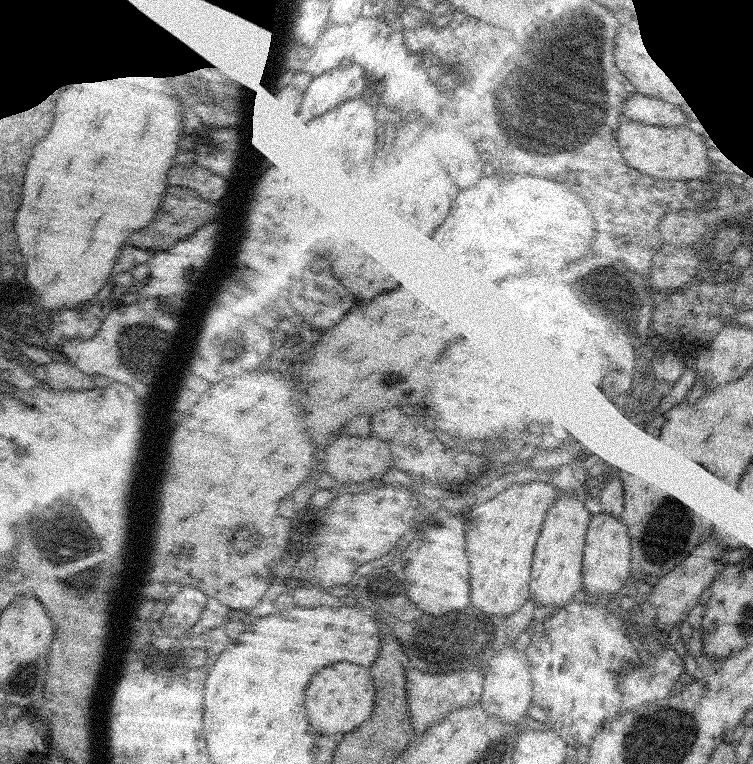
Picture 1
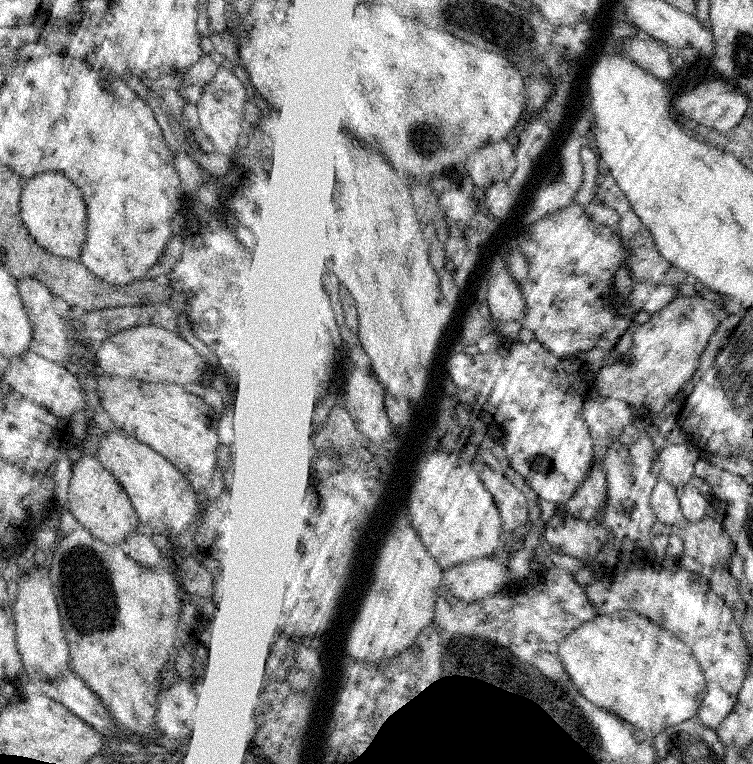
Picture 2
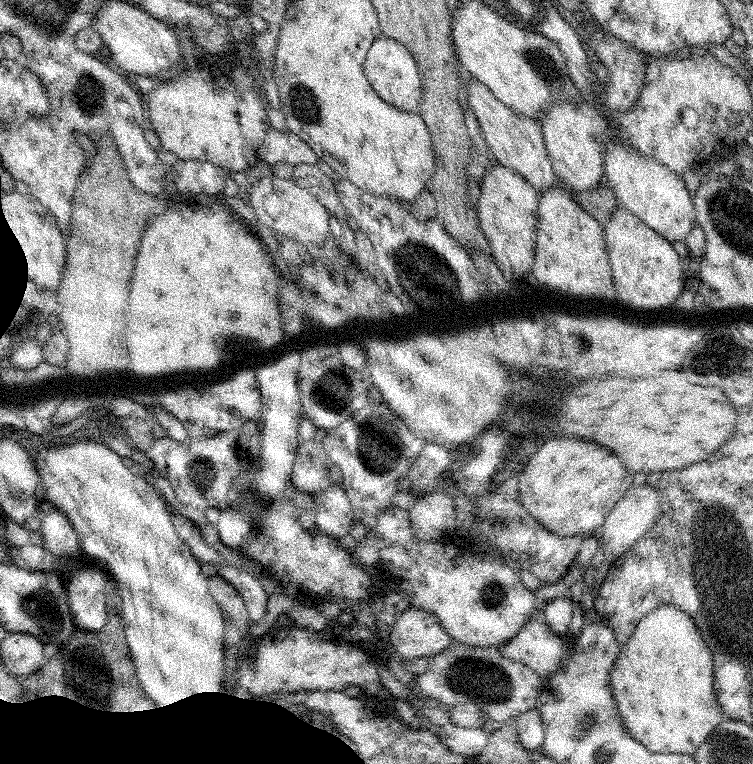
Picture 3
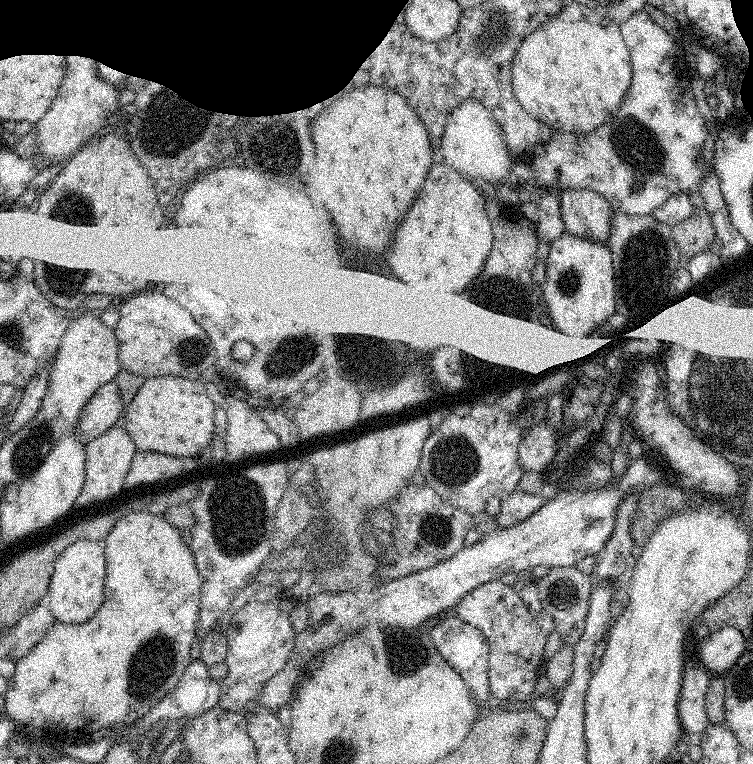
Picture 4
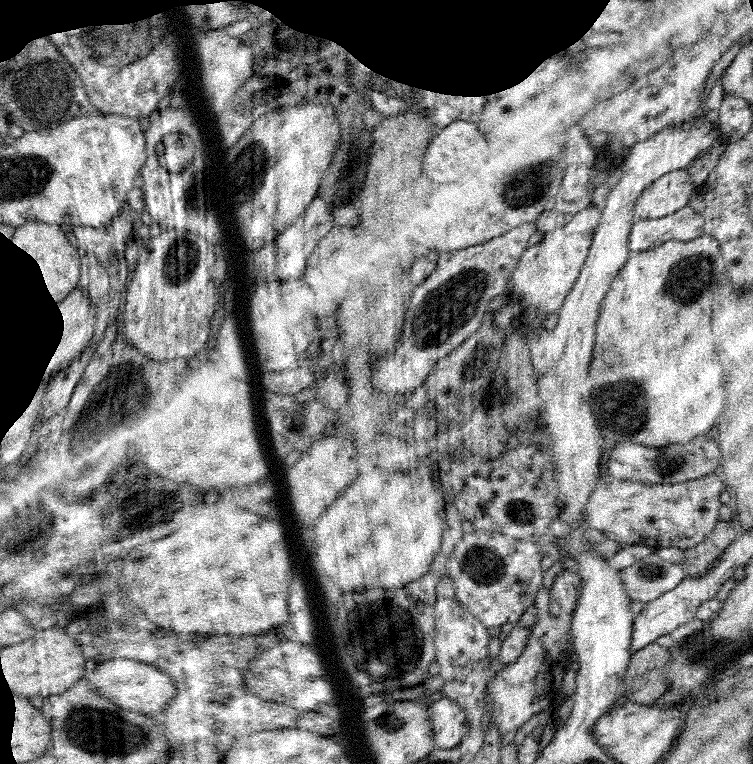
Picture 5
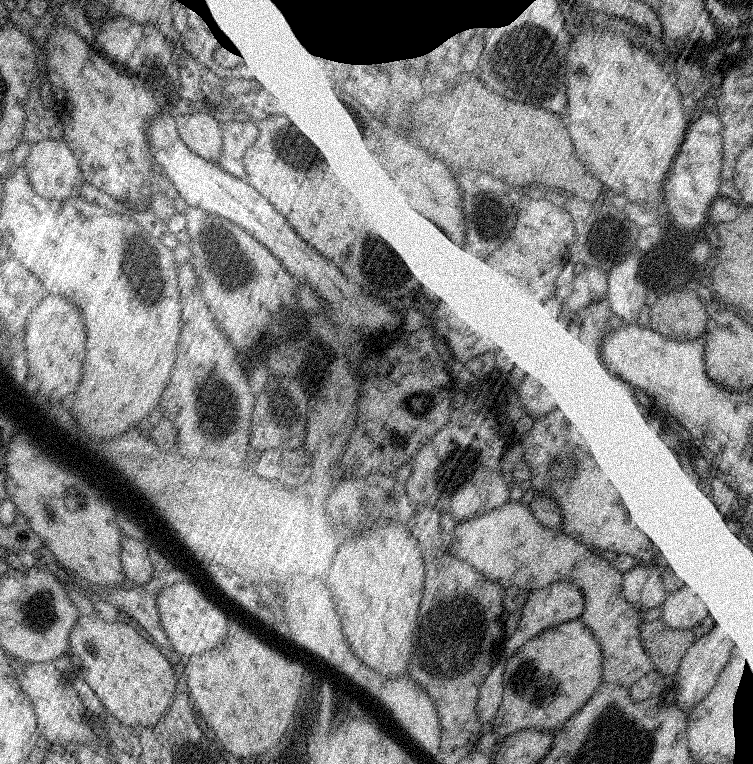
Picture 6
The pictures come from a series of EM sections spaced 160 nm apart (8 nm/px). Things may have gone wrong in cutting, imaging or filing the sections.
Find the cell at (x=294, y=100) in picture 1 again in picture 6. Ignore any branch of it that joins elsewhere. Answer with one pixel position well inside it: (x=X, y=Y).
(x=556, y=604)

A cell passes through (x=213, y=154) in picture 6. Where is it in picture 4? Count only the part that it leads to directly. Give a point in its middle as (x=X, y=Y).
(x=215, y=741)

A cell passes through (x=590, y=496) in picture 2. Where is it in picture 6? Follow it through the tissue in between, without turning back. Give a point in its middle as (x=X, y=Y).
(x=521, y=753)

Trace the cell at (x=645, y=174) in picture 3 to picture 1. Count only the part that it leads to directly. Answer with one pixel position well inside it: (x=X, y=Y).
(x=608, y=562)

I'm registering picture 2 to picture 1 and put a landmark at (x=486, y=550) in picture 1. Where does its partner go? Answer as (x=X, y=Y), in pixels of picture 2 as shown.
(x=163, y=404)

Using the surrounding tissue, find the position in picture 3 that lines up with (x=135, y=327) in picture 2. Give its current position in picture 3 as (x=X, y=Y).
(x=478, y=197)

